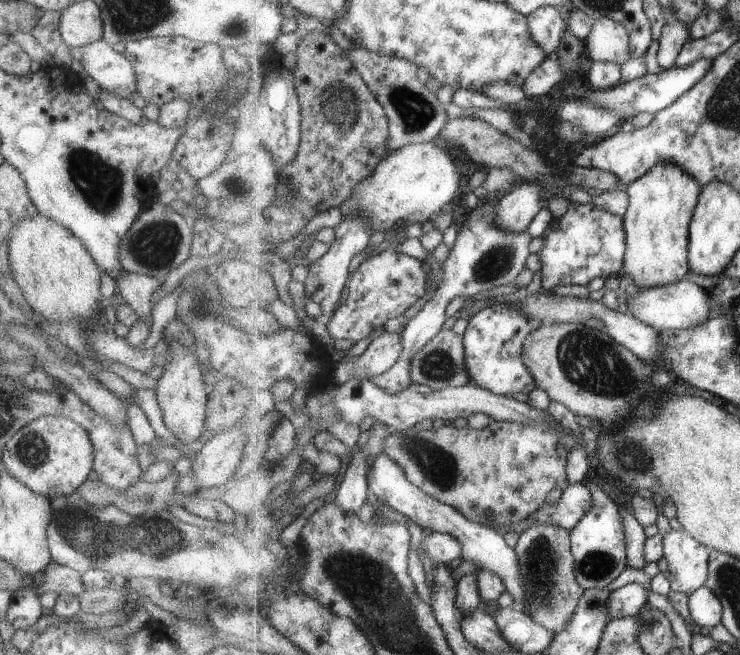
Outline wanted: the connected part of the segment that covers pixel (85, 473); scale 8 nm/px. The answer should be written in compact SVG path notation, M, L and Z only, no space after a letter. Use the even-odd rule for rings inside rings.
M40 416L14 434L4 446L2 466L32 492L54 498L78 490L93 470L94 447L89 434L64 416Z

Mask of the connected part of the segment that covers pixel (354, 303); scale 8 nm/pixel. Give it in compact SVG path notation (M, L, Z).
M389 248L386 252L365 259L356 269L349 284L348 299L338 308L328 326L334 338L350 338L360 342L373 329L384 326L392 318L403 319L404 313L428 293L428 274L423 262Z

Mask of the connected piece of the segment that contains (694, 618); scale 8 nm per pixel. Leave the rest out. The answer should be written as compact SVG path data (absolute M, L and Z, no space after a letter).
M707 584L689 598L690 619L693 628L716 628L723 624L724 603Z

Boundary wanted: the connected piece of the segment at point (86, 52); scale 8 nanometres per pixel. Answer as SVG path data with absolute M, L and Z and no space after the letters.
M103 38L86 46L70 47L69 49L73 60L79 60L83 64L88 76L91 76L102 90L110 92L112 96L128 99L131 99L132 94L137 92L137 78L132 64L122 53L118 54L118 48L110 46Z

